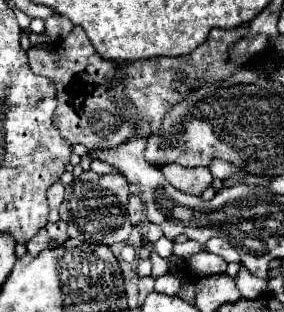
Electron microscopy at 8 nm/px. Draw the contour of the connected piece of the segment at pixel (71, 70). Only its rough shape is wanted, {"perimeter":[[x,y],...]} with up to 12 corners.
{"perimeter":[[80,26],[34,48],[56,82],[54,126],[110,150],[152,136],[192,90],[238,74],[212,30],[192,54],[116,66]]}

